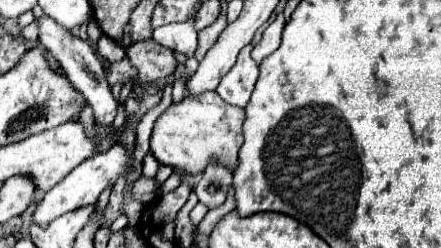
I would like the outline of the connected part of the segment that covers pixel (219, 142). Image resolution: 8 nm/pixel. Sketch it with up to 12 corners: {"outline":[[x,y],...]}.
{"outline":[[214,90],[154,122],[150,154],[184,174],[234,170],[244,108]]}

